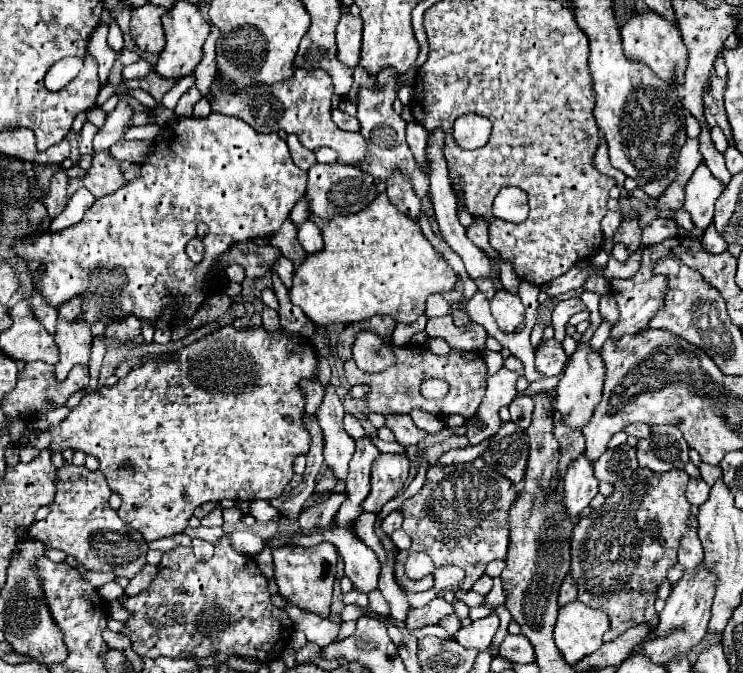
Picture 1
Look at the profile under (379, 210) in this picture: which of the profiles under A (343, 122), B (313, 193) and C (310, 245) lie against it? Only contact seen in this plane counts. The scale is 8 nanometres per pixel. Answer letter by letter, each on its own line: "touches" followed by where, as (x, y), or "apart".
A: apart
B: touches (355, 212)
C: touches (323, 243)

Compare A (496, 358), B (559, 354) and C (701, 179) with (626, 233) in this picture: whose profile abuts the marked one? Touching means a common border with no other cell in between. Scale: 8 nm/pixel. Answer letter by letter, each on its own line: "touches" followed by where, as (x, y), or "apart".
A: apart
B: apart
C: apart

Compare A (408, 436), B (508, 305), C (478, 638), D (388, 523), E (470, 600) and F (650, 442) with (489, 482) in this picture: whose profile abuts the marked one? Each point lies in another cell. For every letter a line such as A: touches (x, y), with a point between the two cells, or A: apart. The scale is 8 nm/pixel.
A: apart
B: apart
C: apart
D: touches (402, 517)
E: touches (464, 589)
F: apart

